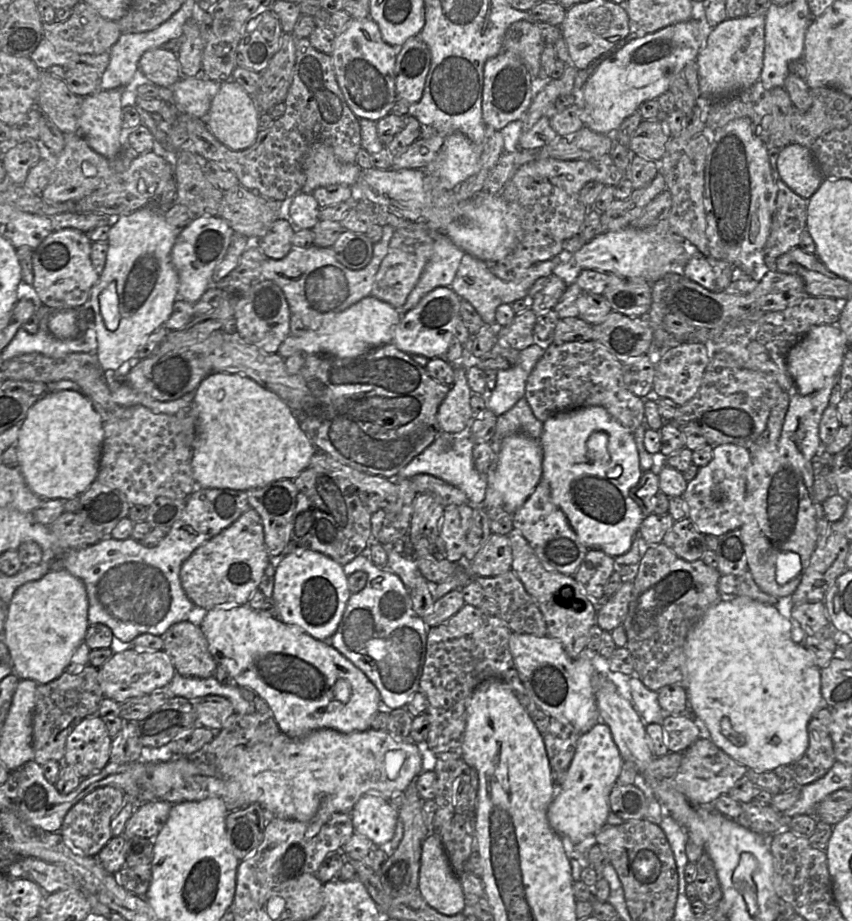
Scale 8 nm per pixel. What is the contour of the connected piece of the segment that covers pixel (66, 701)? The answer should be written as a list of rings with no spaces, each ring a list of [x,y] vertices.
[[[90,664],[76,673],[65,671],[57,679],[38,685],[32,721],[34,760],[41,766],[49,760],[63,762],[68,735],[84,718],[97,715],[103,697],[98,668]]]

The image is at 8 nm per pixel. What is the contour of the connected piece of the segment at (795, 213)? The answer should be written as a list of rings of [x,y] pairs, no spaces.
[[[781,179],[775,181],[776,206],[764,247],[764,262],[768,271],[775,269],[778,257],[798,247],[807,221],[808,200],[793,192]]]

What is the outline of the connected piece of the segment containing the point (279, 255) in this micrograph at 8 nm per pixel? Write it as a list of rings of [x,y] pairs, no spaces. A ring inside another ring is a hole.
[[[278,218],[265,236],[258,240],[258,248],[266,258],[280,260],[292,249],[294,227],[283,218]]]

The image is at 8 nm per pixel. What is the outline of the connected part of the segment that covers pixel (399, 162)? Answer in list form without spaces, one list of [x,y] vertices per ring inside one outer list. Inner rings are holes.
[[[422,126],[422,134],[403,153],[393,156],[391,170],[424,170],[437,156],[444,137]]]

